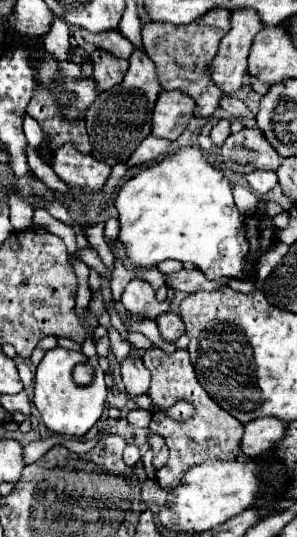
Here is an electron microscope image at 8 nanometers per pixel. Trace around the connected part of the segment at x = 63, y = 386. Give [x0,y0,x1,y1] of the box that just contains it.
[33,346,107,438]

